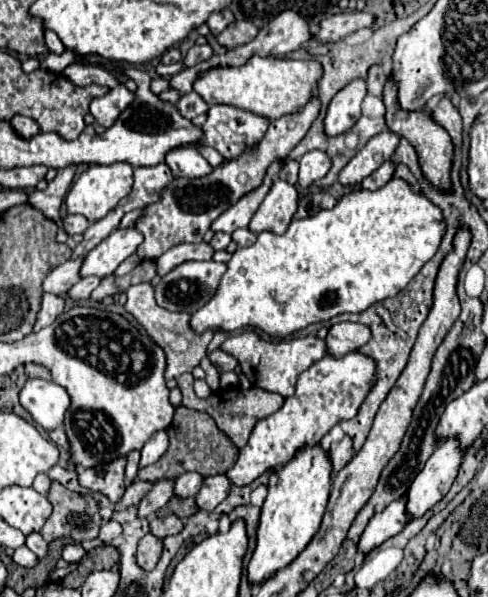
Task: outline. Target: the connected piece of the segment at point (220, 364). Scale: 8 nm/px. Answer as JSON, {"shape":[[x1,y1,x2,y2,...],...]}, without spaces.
{"shape":[[215,350,209,354,209,360,213,362,213,366,219,370,219,372,229,372,229,370,235,370,237,366,237,360,229,354,225,354,223,350]]}

